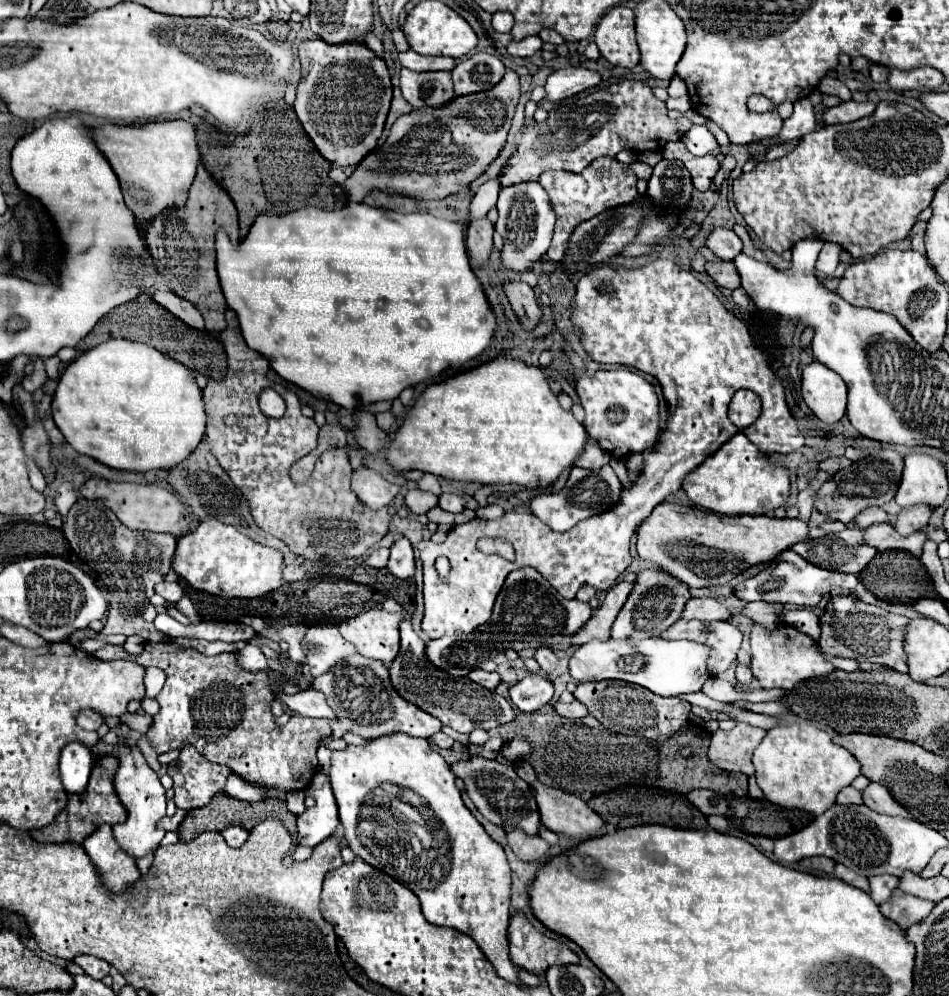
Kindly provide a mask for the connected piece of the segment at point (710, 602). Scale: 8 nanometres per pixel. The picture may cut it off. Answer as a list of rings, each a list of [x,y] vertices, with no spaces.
[[[689,599],[685,605],[685,611],[681,611],[681,619],[691,621],[725,621],[729,617],[729,611],[715,599]]]

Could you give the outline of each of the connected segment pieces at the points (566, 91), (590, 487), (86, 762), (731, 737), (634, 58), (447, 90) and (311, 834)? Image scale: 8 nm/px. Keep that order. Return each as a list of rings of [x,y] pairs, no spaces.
[[[565,67],[553,71],[545,81],[545,99],[557,103],[571,95],[577,95],[593,85],[599,85],[599,75],[585,67]]]
[[[603,465],[597,471],[573,467],[565,487],[559,493],[541,493],[531,501],[529,507],[531,507],[533,515],[539,517],[553,531],[569,531],[579,521],[589,519],[591,515],[601,515],[601,513],[609,511],[621,499],[621,493],[623,493],[623,485],[617,479],[611,465]]]
[[[69,743],[61,751],[59,773],[61,773],[61,783],[69,795],[81,795],[85,791],[91,769],[93,769],[93,757],[85,745]]]
[[[737,723],[731,731],[717,729],[711,737],[709,761],[723,771],[745,773],[751,777],[755,773],[751,755],[763,741],[765,733],[765,729],[753,727],[749,723]]]
[[[619,5],[605,13],[595,29],[595,43],[609,63],[635,67],[639,63],[639,45],[635,41],[633,9]]]
[[[401,69],[401,93],[413,107],[439,107],[455,97],[447,71],[417,73]]]
[[[329,781],[323,787],[307,787],[307,793],[315,799],[315,807],[297,817],[297,833],[301,845],[315,847],[333,835],[339,825],[339,813]]]

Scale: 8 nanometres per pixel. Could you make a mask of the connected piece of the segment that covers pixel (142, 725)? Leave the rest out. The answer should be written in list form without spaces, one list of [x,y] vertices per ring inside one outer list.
[[[127,713],[125,717],[121,717],[121,721],[125,723],[125,725],[129,725],[131,729],[135,729],[135,731],[139,731],[139,733],[147,733],[149,731],[149,727],[151,727],[151,723],[153,723],[153,717],[151,715],[137,715],[137,713]]]

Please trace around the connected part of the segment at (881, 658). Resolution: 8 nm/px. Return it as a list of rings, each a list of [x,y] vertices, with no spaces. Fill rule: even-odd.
[[[853,595],[833,597],[827,603],[823,617],[819,619],[821,623],[819,647],[833,657],[869,661],[899,673],[907,673],[909,665],[905,655],[905,627],[909,625],[909,621],[911,621],[909,617],[889,613],[877,605],[863,603]]]

